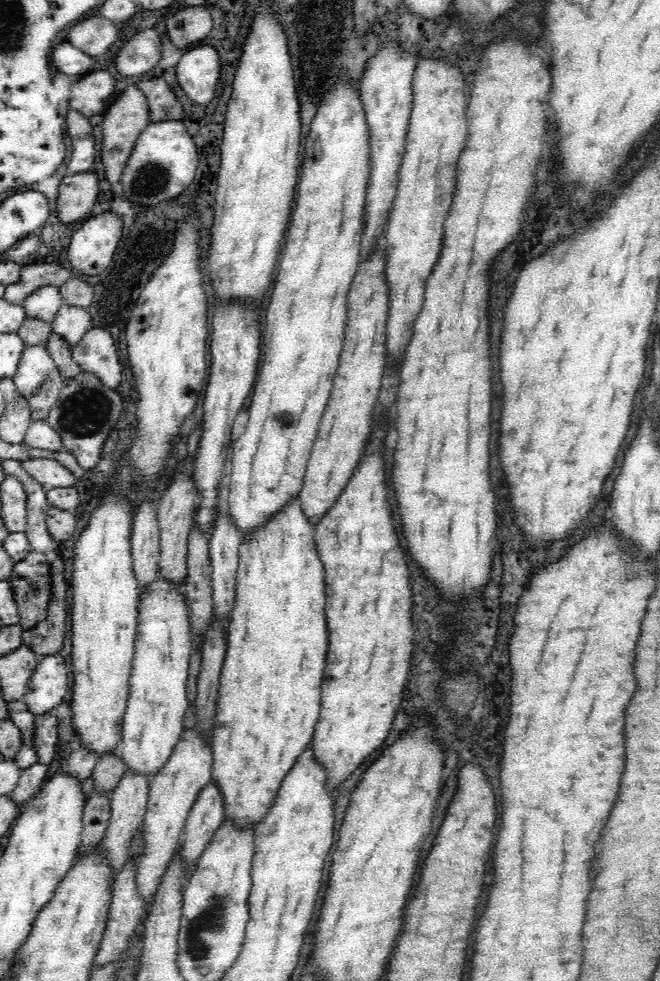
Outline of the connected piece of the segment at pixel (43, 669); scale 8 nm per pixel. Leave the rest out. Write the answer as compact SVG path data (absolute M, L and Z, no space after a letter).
M54 652L39 658L22 701L36 716L56 708L64 700L66 690L68 666L62 654Z

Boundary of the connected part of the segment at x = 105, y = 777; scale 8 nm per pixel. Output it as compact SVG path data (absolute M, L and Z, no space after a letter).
M119 752L112 753L110 757L99 758L99 762L94 767L93 774L91 775L94 781L93 790L110 796L116 790L118 782L122 780L122 774L126 772L126 765L120 759Z

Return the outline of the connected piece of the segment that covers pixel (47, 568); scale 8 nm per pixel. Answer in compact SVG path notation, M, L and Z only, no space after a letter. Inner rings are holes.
M31 549L24 560L15 562L9 580L20 613L20 627L31 630L45 619L52 594L50 556Z

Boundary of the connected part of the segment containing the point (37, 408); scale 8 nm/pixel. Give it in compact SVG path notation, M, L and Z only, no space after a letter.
M55 367L52 371L50 371L46 380L42 383L38 394L28 398L28 404L33 421L44 420L47 418L50 409L54 406L58 395L60 394L64 381L65 378Z

